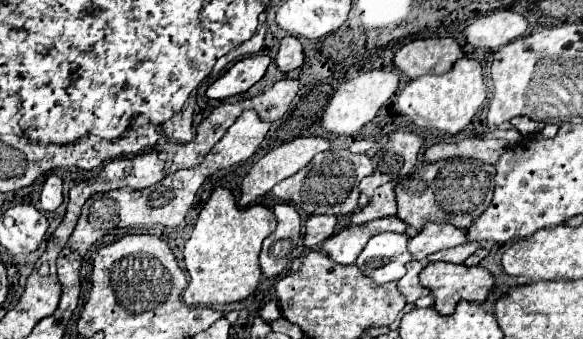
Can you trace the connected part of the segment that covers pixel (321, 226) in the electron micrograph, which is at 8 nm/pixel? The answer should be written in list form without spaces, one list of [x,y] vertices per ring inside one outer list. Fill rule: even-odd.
[[[310,216],[306,220],[306,234],[304,234],[304,246],[314,248],[320,246],[326,238],[334,234],[336,218],[334,216]]]

